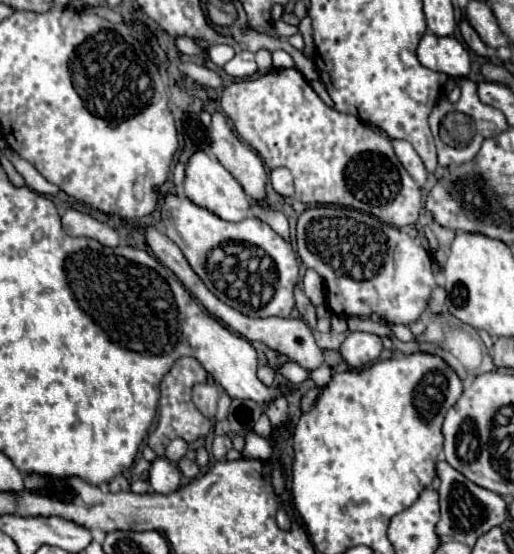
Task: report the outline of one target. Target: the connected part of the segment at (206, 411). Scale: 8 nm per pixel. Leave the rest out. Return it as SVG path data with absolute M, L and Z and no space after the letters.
M207 381L207 383L197 383L193 387L193 403L205 417L209 419L215 417L217 401L219 401L219 389L215 387L215 383Z

